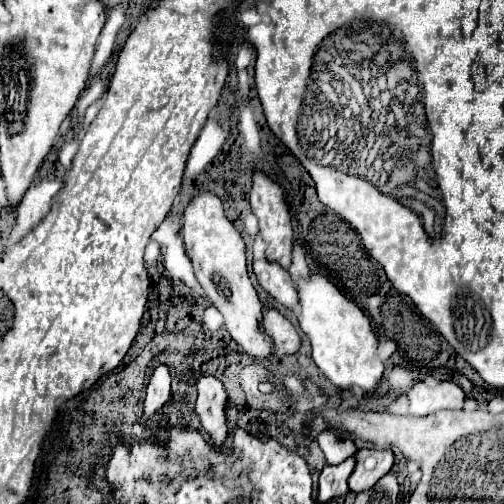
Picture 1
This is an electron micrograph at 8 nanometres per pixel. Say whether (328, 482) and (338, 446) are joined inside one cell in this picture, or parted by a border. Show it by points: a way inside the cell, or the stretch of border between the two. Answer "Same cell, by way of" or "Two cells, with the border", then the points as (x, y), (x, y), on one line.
Two cells, with the border (326, 465), (340, 464), (341, 462), (347, 460), (347, 458), (350, 458), (351, 456), (355, 455)

